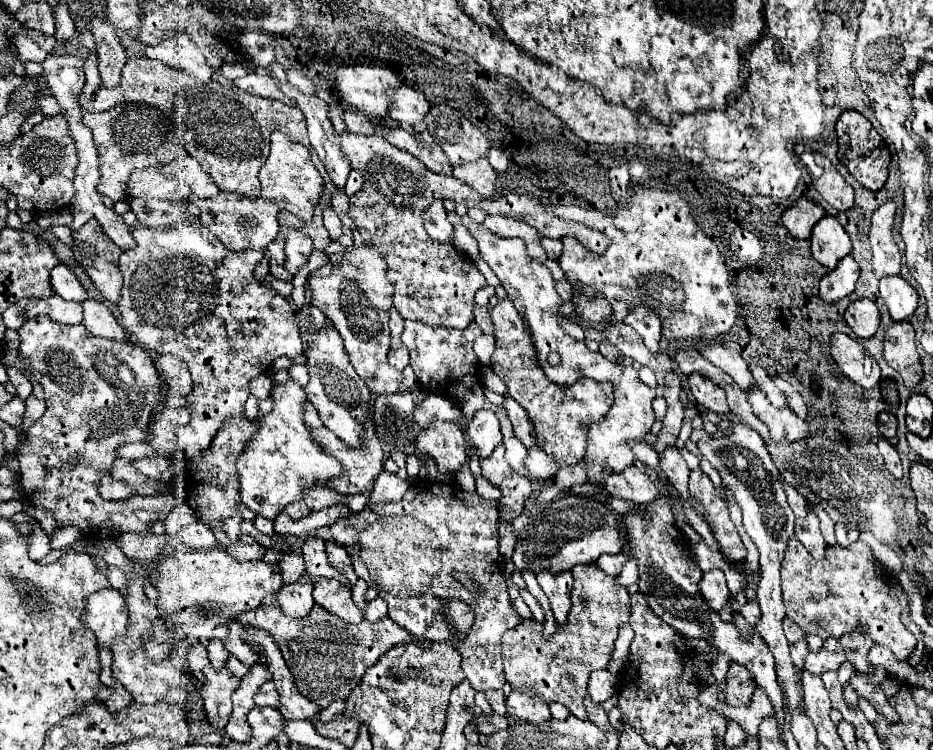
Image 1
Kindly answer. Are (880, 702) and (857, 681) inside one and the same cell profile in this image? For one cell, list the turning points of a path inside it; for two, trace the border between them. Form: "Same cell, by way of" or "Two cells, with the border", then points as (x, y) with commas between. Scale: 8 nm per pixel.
Same cell, by way of (872, 696)

